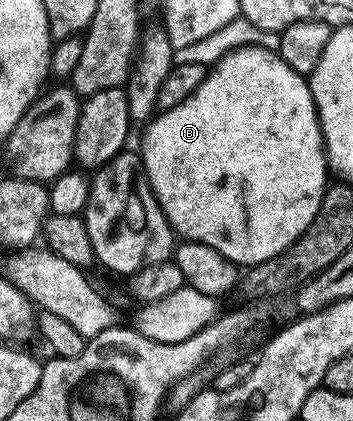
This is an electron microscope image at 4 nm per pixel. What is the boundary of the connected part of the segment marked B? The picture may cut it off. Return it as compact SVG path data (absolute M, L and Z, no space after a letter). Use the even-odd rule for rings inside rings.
M243 46L229 51L209 71L203 86L195 95L187 99L182 106L174 107L169 112L160 112L147 125L146 131L148 133L144 136L144 148L142 147L142 167L173 233L184 240L197 240L200 244L218 250L218 254L222 254L237 266L261 264L274 258L279 252L285 252L308 229L320 212L324 189L330 183L330 165L324 151L324 136L320 133L320 118L316 114L316 104L312 101L309 81L299 72L286 66L275 51L257 46Z

